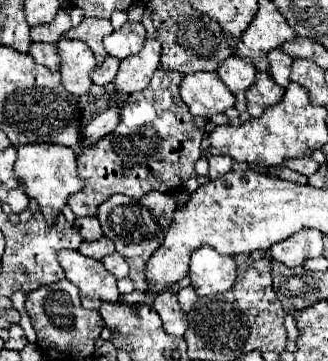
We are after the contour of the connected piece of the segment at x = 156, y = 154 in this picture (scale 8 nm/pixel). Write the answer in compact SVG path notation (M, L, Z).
M158 69L150 81L150 85L140 91L132 93L126 101L126 105L120 111L120 125L110 137L102 137L94 149L82 149L78 155L78 175L86 179L86 185L82 191L74 193L68 201L70 209L76 217L88 217L96 215L98 205L102 201L108 201L112 195L122 193L134 199L140 199L148 191L162 191L162 193L176 193L184 187L186 179L194 175L194 163L200 157L200 141L204 131L198 131L192 125L192 113L184 105L178 93L178 85L182 81L182 75L166 69Z

